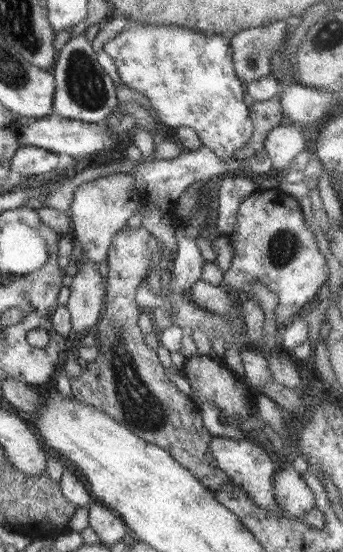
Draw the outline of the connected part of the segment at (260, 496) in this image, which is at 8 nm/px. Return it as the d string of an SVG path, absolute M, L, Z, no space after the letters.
M214 436L207 448L216 459L217 465L232 478L232 482L242 485L246 494L254 500L254 504L269 513L284 514L273 496L273 476L275 469L275 454L268 454L266 449L257 445L251 437L235 440L227 437Z

